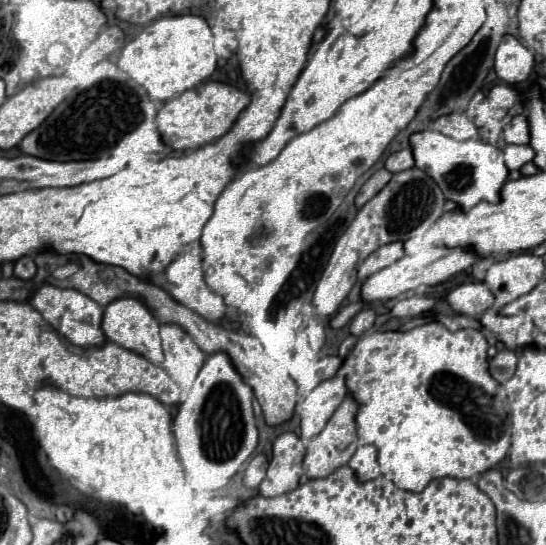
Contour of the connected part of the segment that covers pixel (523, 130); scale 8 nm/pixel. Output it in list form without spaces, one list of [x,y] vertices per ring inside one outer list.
[[[525,115],[513,117],[511,123],[503,127],[503,137],[505,137],[507,143],[517,143],[517,145],[529,143],[529,125],[527,125],[527,117],[525,117]]]

